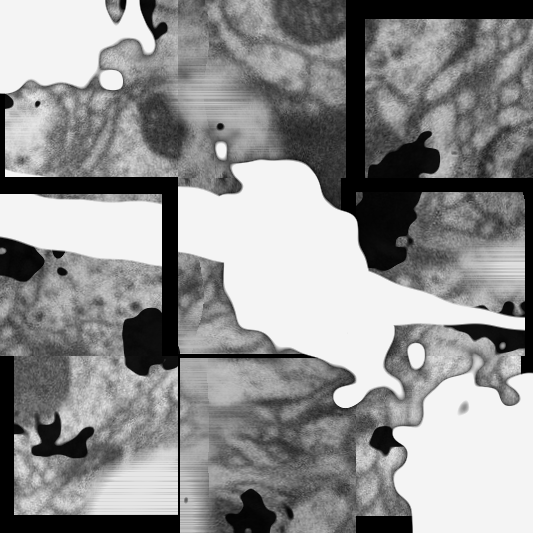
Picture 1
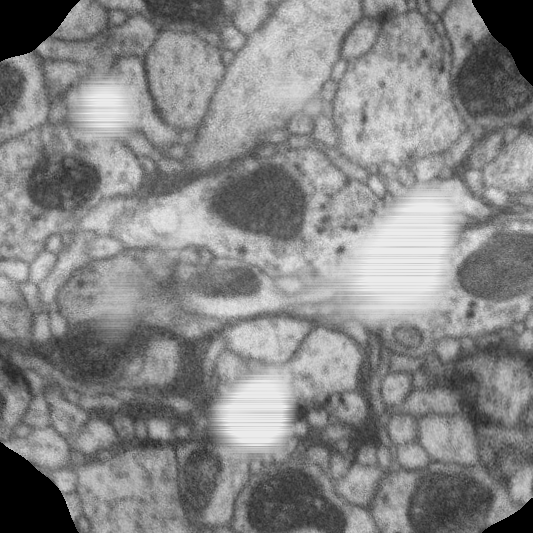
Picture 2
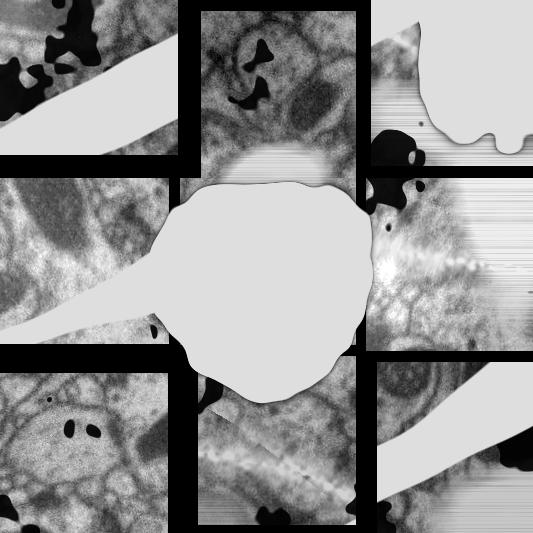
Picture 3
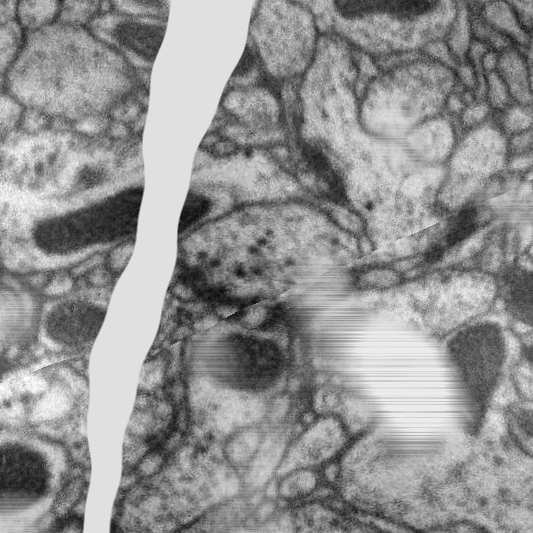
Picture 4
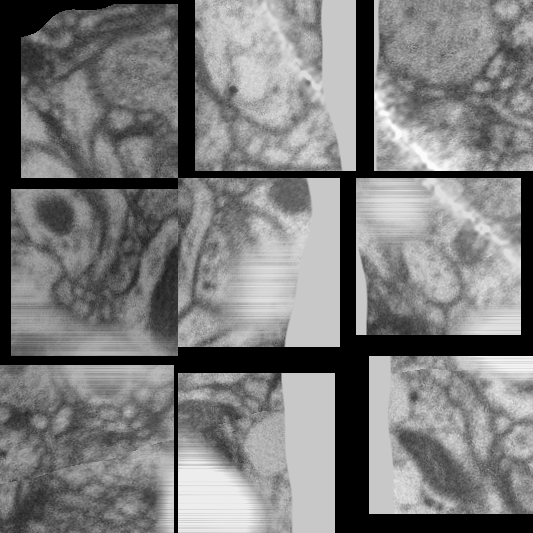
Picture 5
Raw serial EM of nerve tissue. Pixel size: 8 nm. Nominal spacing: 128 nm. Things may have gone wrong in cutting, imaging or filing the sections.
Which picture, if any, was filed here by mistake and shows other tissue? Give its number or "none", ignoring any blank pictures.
none

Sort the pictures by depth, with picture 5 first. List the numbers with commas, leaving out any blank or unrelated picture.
5, 3, 4, 2, 1

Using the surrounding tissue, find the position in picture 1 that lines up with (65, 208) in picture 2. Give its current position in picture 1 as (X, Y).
(334, 37)

